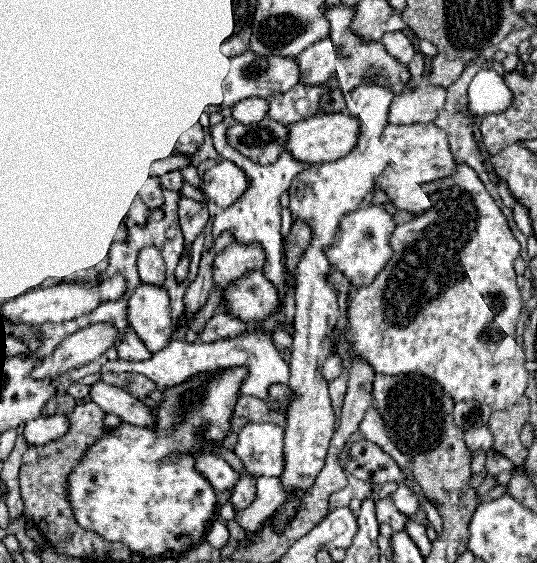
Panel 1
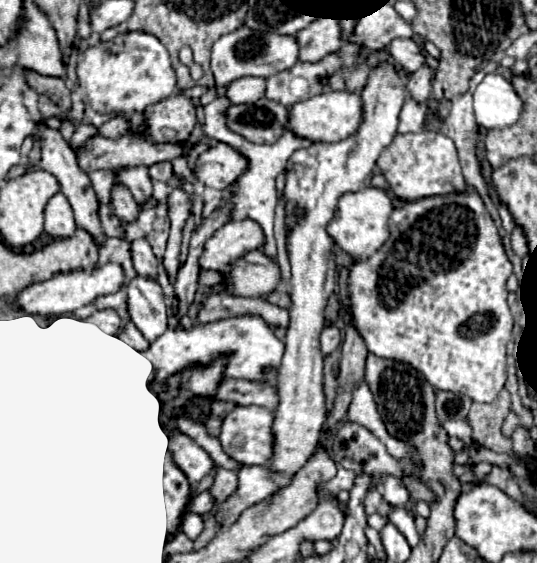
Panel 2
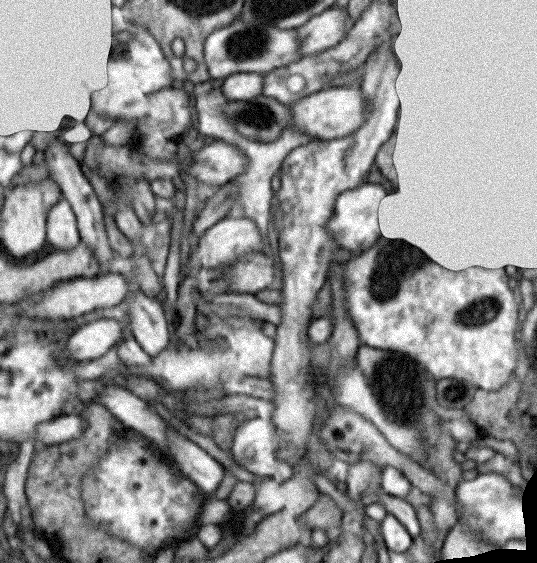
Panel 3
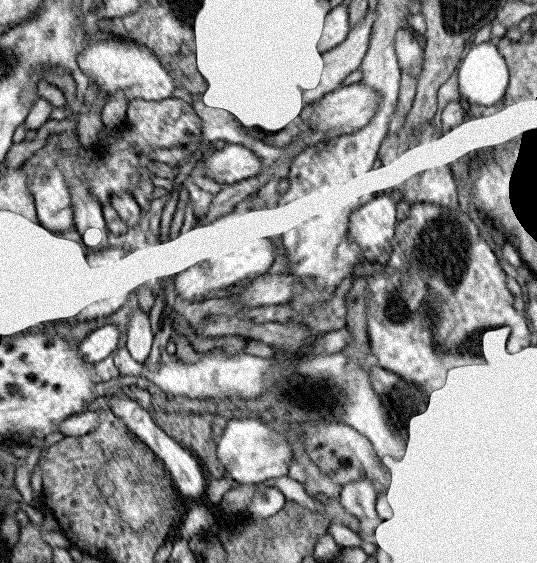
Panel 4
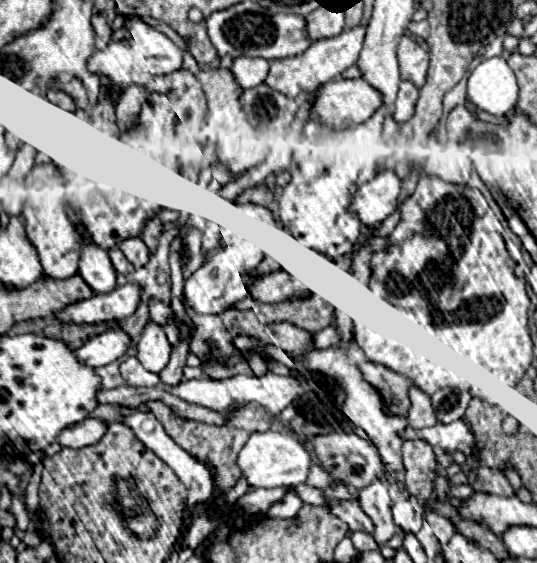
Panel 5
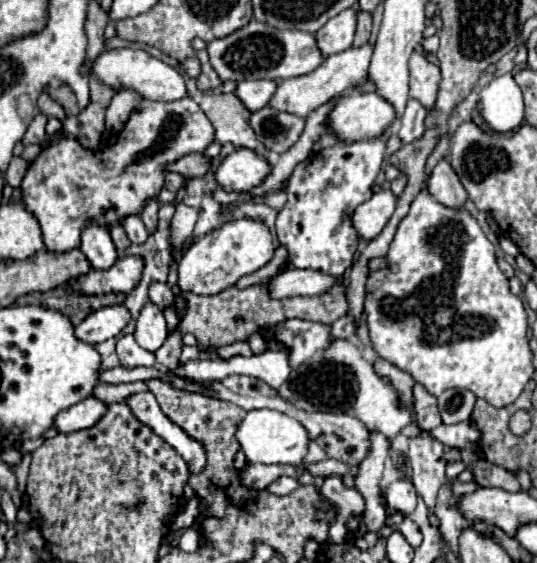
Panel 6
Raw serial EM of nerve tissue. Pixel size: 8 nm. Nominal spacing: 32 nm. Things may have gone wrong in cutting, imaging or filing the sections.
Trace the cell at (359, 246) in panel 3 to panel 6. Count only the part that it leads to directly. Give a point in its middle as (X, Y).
(371, 219)

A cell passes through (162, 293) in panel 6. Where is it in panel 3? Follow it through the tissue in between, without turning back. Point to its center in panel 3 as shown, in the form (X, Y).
(150, 286)

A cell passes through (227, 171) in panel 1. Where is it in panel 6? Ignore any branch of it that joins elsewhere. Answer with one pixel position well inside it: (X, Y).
(244, 169)

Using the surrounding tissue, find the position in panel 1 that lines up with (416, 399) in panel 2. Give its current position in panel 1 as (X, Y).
(430, 412)

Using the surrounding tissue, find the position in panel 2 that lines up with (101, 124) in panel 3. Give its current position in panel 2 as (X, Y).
(100, 117)

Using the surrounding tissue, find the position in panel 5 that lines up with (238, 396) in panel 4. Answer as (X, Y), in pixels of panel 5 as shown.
(262, 410)

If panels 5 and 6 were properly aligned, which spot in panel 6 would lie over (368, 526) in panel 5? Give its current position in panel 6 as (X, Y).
(361, 508)

